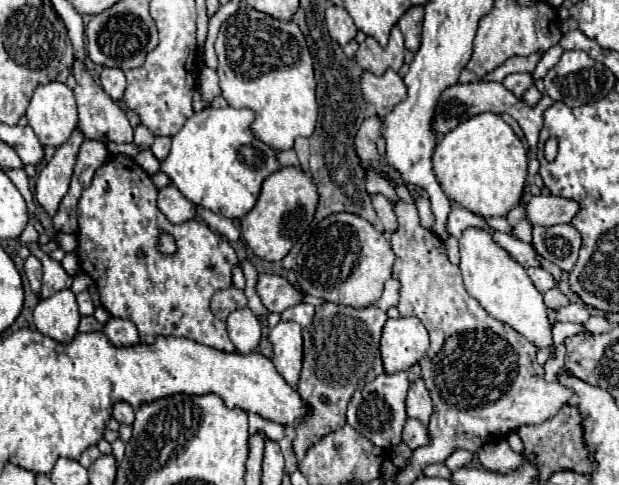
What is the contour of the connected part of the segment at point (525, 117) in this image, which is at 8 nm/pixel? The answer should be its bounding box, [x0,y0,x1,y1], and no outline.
[433,81,553,153]

